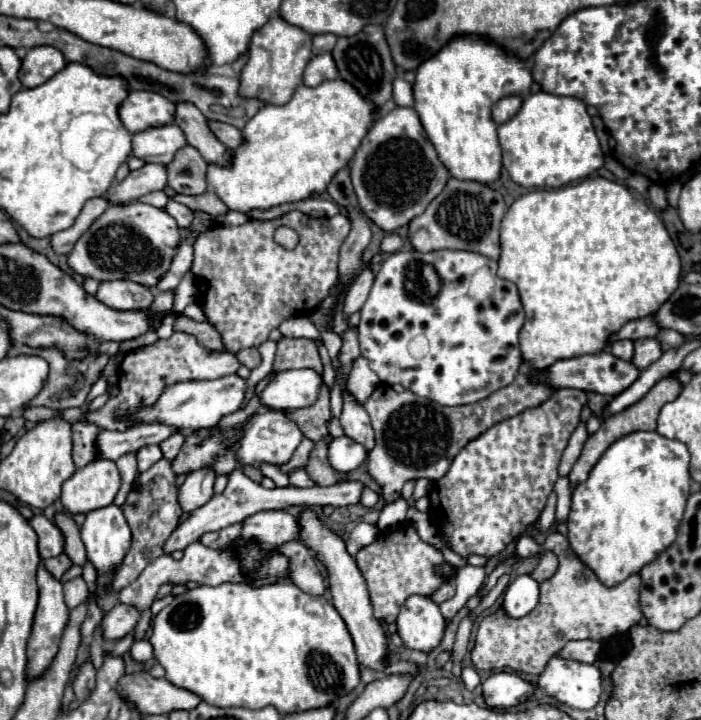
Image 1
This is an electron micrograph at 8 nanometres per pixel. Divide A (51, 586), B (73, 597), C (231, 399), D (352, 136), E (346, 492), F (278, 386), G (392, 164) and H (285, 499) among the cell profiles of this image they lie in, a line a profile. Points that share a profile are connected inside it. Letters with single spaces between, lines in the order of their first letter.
A
B
C
D
E H
F
G

